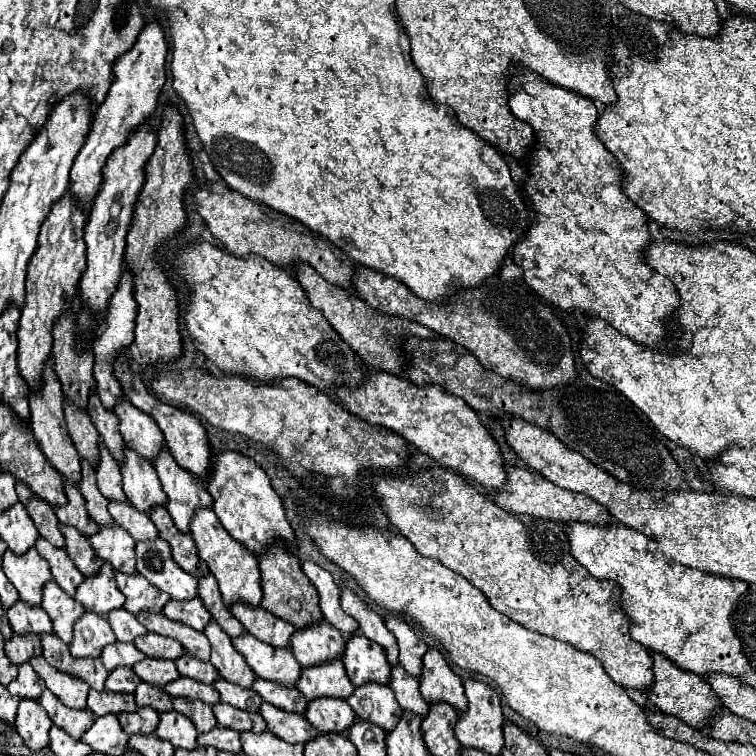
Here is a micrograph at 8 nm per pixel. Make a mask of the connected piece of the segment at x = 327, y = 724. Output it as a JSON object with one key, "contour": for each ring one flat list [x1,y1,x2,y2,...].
{"contour":[[318,698,308,702,304,716,322,734,344,734,356,722,352,708,338,698]]}

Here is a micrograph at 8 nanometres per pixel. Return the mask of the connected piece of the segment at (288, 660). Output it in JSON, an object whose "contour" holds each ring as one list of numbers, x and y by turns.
{"contour":[[246,632,240,638,232,640,232,644,244,656,258,678,270,680,284,688,296,686,296,680,300,680,302,668,290,650,272,648,270,644,264,644,262,640,252,638,252,634]]}

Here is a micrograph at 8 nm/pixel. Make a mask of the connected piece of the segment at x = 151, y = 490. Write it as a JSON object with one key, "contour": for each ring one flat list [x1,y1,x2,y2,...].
{"contour":[[126,448,124,454,126,454,126,462,122,464,122,476,124,476,124,492,128,496,128,502,144,514,150,514,154,506,164,506,168,502,168,496,160,486,152,462,140,458,130,448]]}

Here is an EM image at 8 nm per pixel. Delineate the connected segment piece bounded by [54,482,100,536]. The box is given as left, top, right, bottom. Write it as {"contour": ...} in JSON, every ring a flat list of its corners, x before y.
{"contour":[[70,482,64,484,64,490,66,490,66,496,68,496,68,504,54,508,54,514,58,516,60,524,74,526,74,528,80,530,84,536,96,534,100,526,88,516,86,508,84,508,84,498,82,498,80,490,78,490,74,484,70,484]]}

